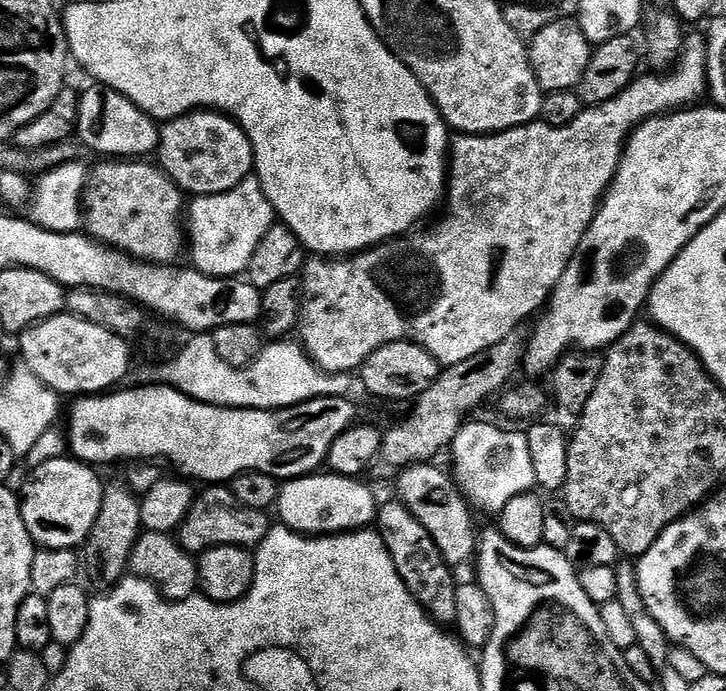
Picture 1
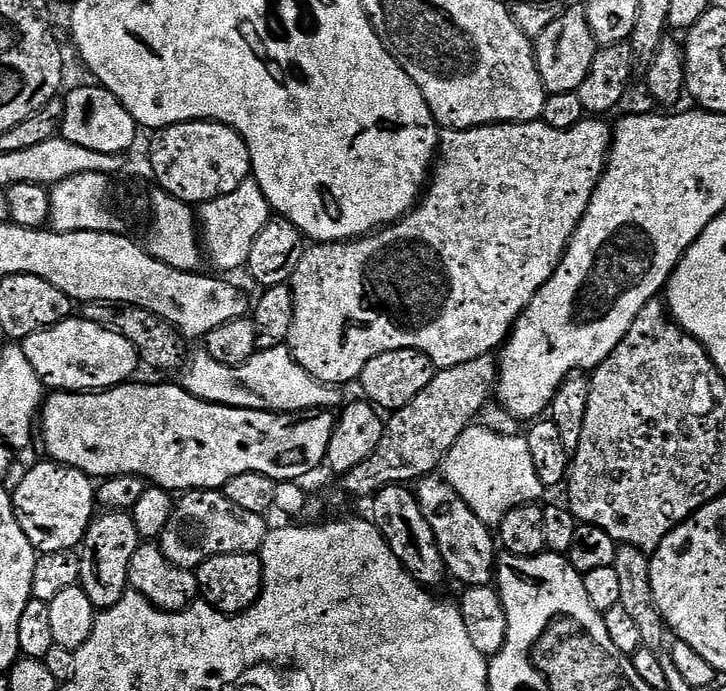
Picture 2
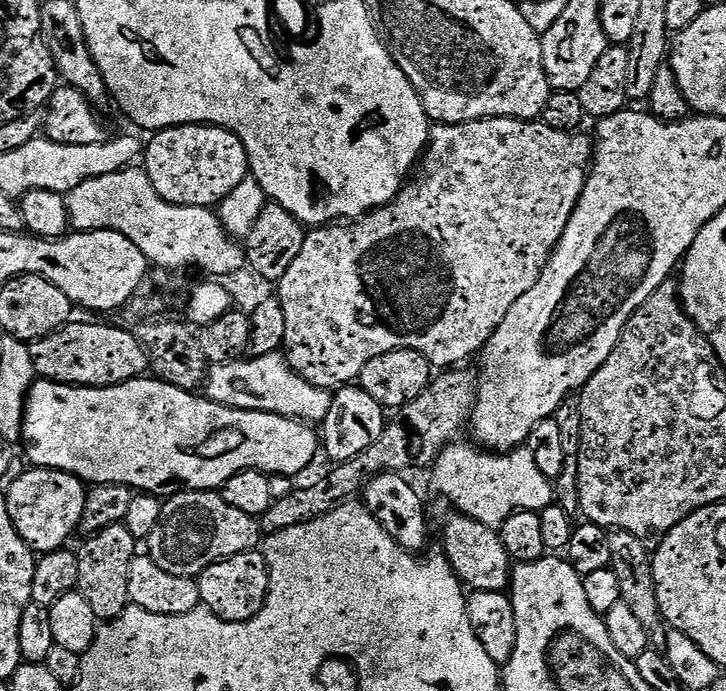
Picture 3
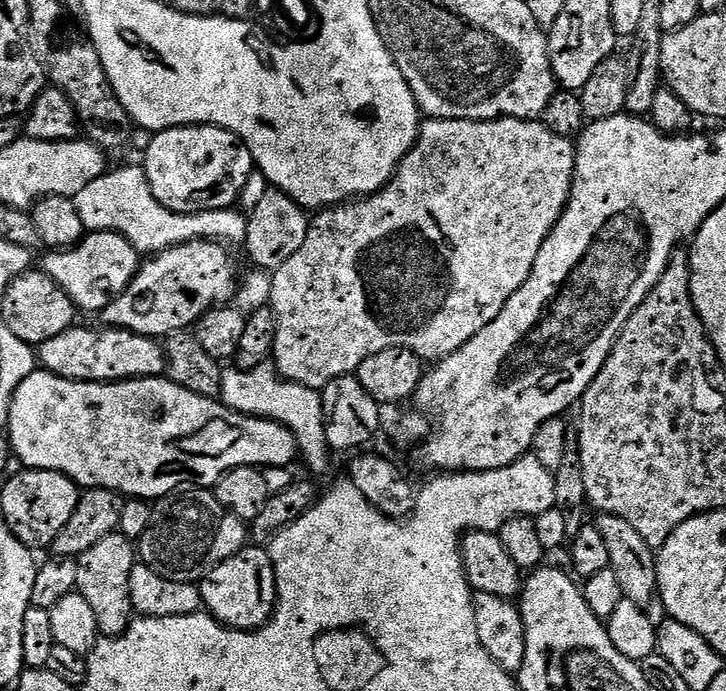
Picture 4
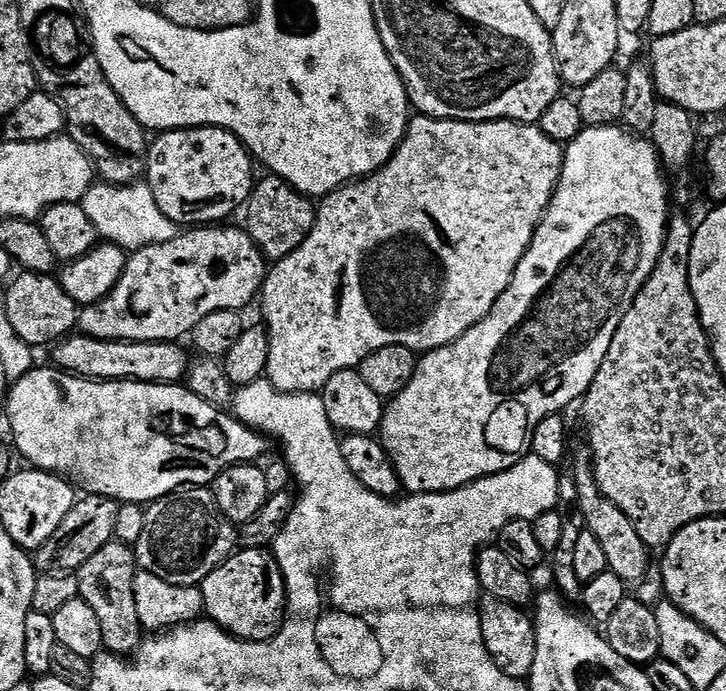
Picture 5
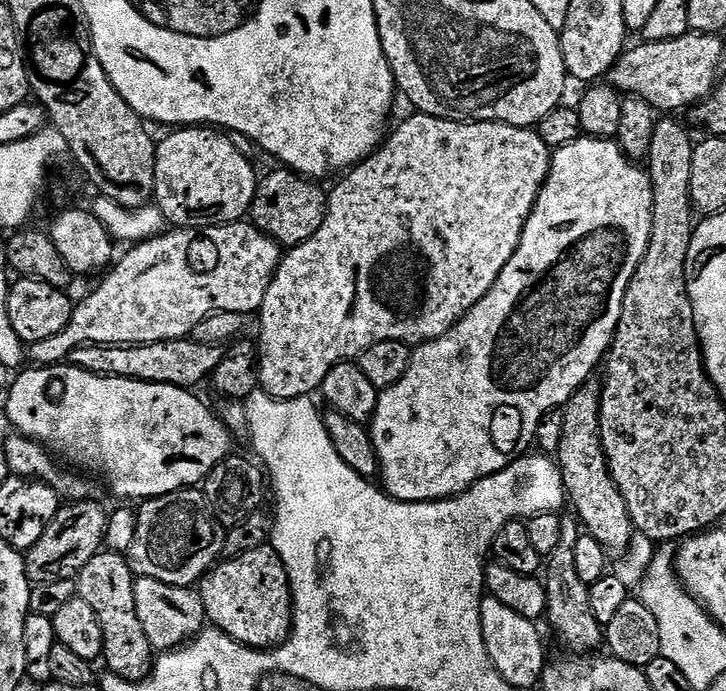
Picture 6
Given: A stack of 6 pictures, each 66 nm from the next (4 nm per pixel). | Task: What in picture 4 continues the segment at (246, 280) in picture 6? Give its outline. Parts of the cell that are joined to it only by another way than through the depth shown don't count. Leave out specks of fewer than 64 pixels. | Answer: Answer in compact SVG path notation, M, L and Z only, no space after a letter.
M192 240L188 244L179 244L176 248L149 255L136 269L136 276L128 283L128 288L109 299L102 313L103 323L109 328L133 332L135 336L153 338L167 338L191 329L209 308L227 305L236 295L238 273L228 252L231 251L225 245L214 240Z

